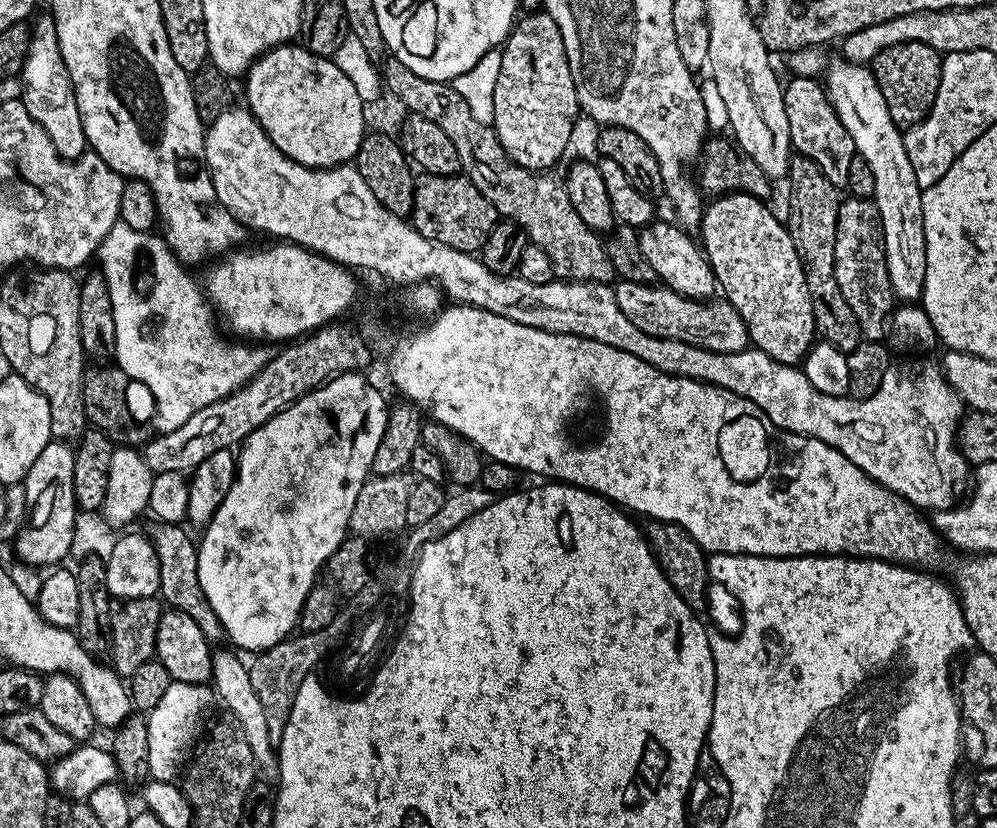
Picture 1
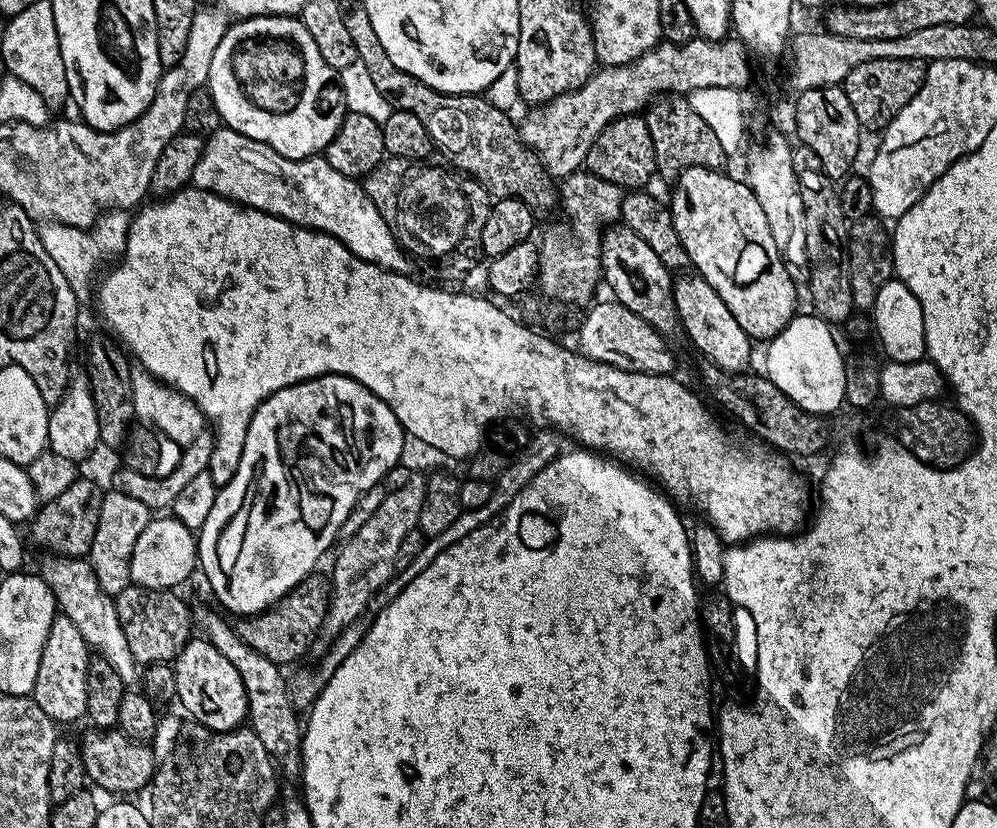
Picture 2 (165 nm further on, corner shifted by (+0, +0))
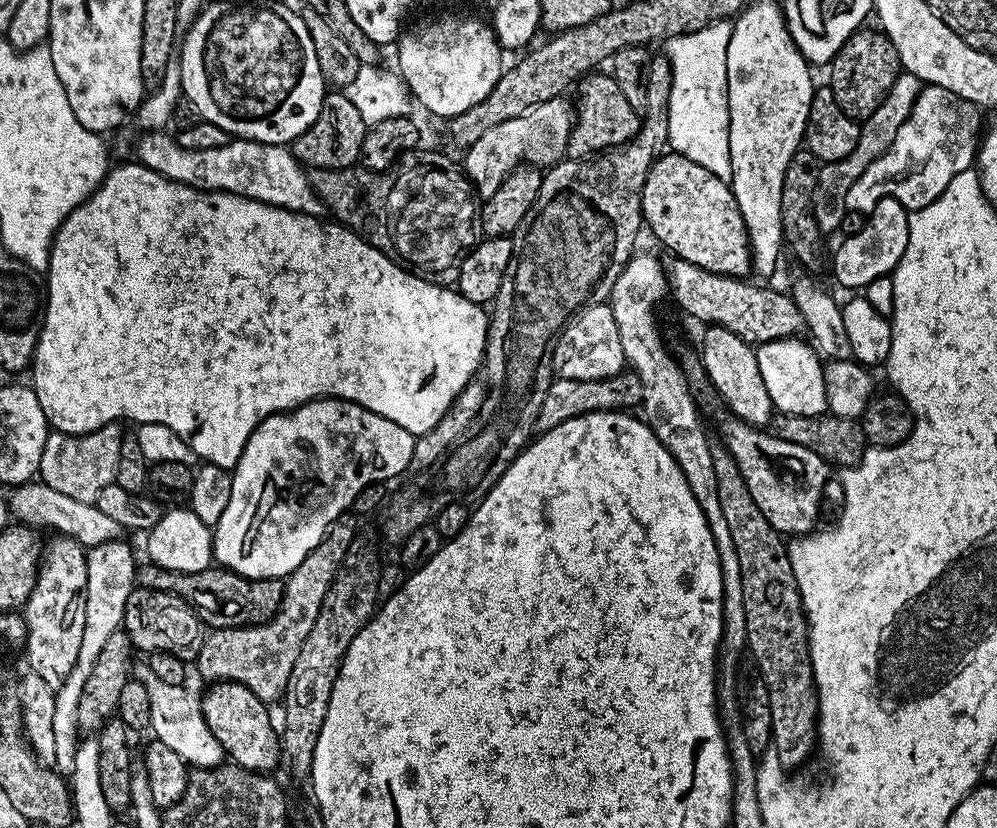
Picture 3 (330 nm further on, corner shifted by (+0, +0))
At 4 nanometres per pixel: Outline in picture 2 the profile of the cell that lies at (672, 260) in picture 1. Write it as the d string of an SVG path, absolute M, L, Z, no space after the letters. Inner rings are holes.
M688 274L677 275L672 286L676 319L682 332L684 328L703 359L714 362L724 372L743 373L752 356L753 341L742 330L742 326L738 326L734 314L730 314L726 302L718 298L718 290L714 290L710 282L703 280L699 274L684 275Z

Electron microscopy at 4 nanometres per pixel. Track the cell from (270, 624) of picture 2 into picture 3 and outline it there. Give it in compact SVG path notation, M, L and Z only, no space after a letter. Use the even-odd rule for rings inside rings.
M144 562L138 568L138 584L142 588L153 588L182 598L196 609L196 617L201 625L212 630L250 628L253 624L264 624L276 613L284 597L283 579L251 580L232 572L230 568L221 566L197 572L179 572Z

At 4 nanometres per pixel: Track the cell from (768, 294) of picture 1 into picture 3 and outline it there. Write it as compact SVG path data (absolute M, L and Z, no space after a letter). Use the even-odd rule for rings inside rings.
M669 151L654 162L642 190L640 215L647 231L649 228L679 259L723 276L744 278L753 271L746 222L739 212L729 181L719 180L706 170L706 166L698 166L698 162L690 162L690 158Z

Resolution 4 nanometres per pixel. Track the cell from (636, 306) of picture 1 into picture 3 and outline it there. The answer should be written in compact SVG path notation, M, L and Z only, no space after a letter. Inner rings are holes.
M607 303L602 304L589 304L576 316L569 320L568 325L565 326L564 331L556 338L555 344L552 345L552 371L555 379L561 380L562 378L570 378L571 380L611 380L623 373L626 368L626 361L624 358L624 350L622 348L622 338L618 334L618 322L614 320L614 314L611 307Z

